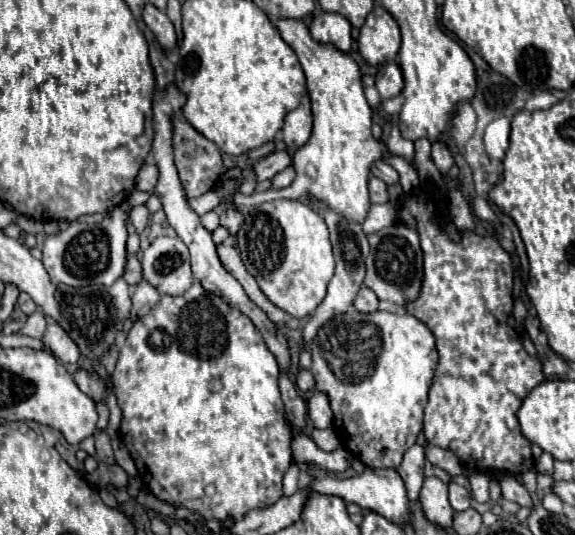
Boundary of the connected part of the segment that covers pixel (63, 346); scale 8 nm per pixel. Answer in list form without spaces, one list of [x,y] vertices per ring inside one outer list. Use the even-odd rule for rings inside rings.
[[[51,322],[43,334],[43,342],[45,346],[53,352],[53,356],[65,364],[75,364],[79,360],[79,350],[77,350],[77,344],[67,336],[67,332]]]

